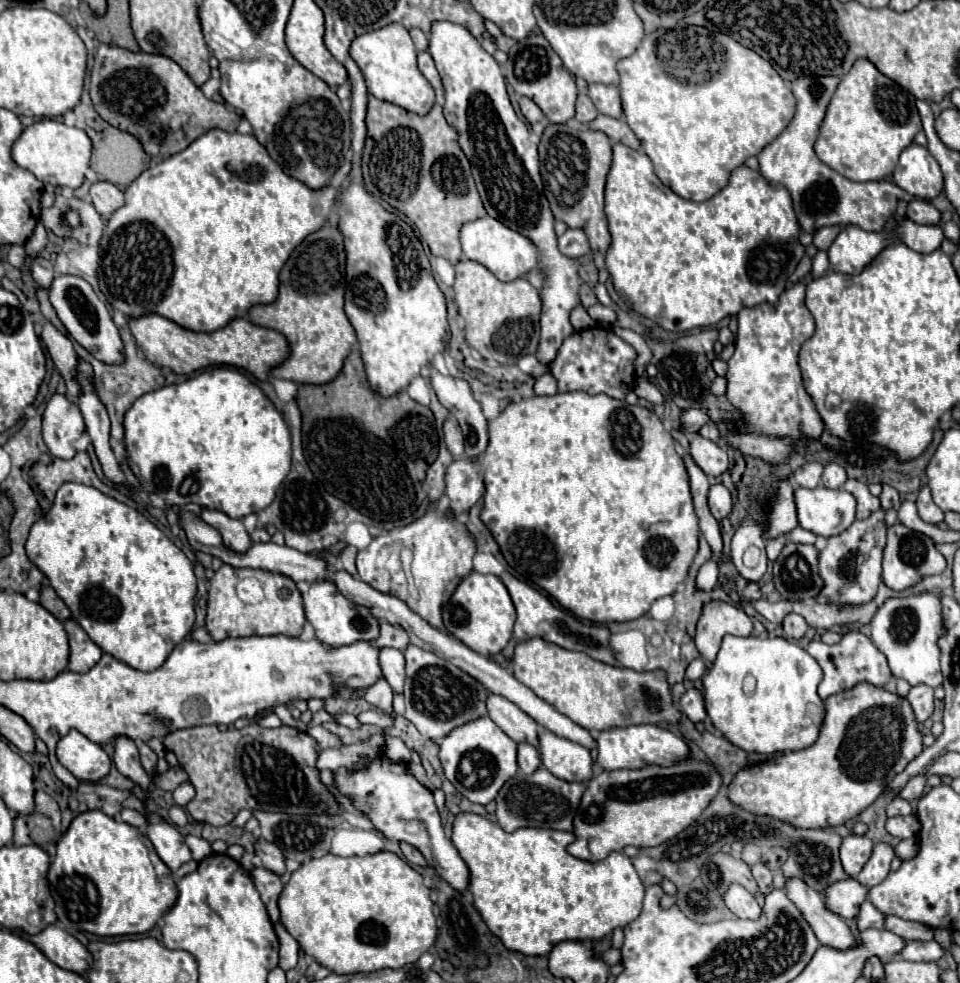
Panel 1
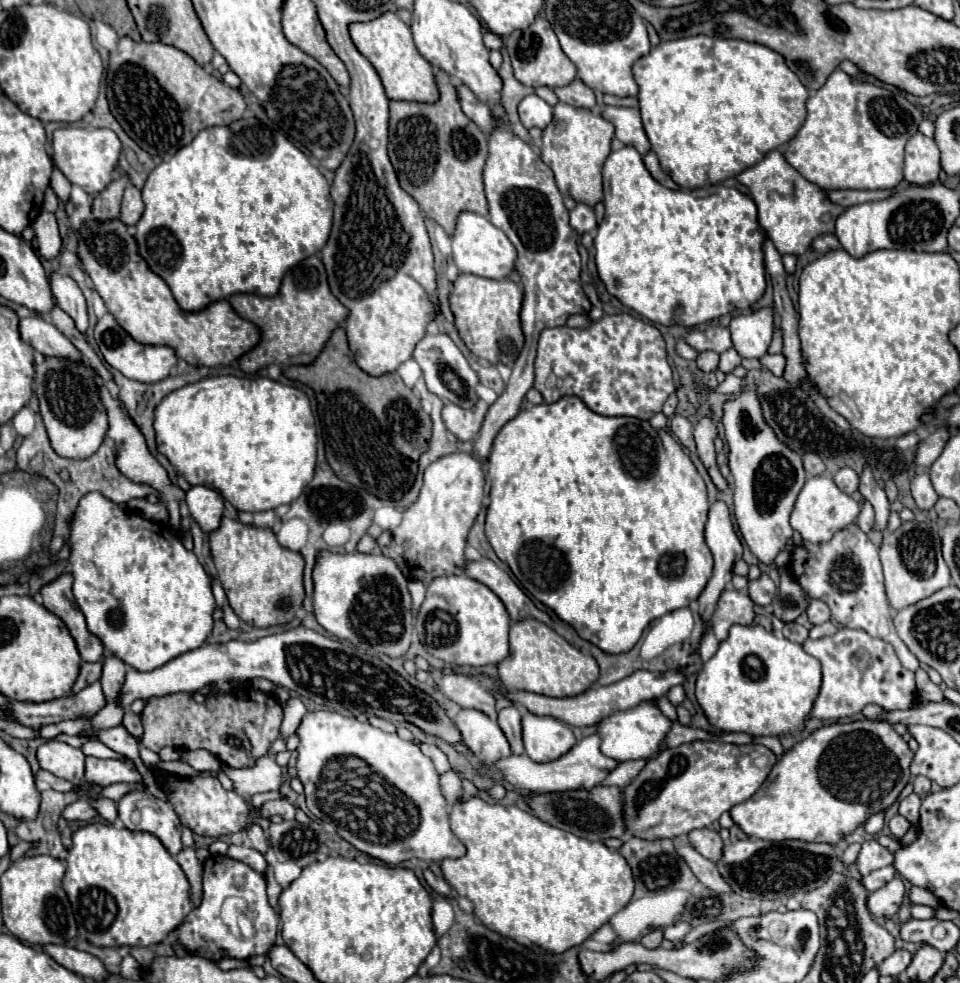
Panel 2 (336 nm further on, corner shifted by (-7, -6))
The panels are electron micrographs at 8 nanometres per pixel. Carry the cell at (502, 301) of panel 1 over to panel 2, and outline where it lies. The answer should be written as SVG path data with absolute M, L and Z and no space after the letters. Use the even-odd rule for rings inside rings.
M460 274L454 282L454 290L450 294L450 308L456 316L456 326L460 332L460 338L468 346L472 354L476 354L482 360L488 360L490 364L506 364L512 366L516 362L516 356L520 356L520 348L524 348L524 332L520 328L520 308L522 308L524 290L522 286L514 284L512 280L490 280L474 274Z

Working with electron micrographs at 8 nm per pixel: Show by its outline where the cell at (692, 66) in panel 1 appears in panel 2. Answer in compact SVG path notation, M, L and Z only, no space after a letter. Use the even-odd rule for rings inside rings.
M704 34L698 36L690 36L690 38L680 38L680 40L670 40L670 42L660 42L658 46L654 46L646 56L642 56L640 60L634 62L632 66L634 72L634 80L640 88L638 92L638 102L640 102L640 114L642 114L642 124L644 124L644 132L652 144L652 150L656 152L660 166L664 168L664 172L684 190L694 190L694 188L702 188L704 180L708 184L718 184L724 182L732 176L738 176L740 172L744 172L746 168L758 164L770 150L782 148L802 126L804 118L806 118L806 100L808 100L808 90L800 84L798 76L784 64L784 58L762 46L762 44L752 44L752 42L744 42L744 40L726 40L726 38L710 38Z

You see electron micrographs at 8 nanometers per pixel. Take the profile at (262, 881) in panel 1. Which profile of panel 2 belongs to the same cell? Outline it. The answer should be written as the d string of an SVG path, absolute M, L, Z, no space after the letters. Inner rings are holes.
M230 846L228 848L228 856L234 858L234 860L240 860L240 862L246 862L252 870L260 872L260 874L266 874L266 858L254 850L254 848L248 848L248 846Z

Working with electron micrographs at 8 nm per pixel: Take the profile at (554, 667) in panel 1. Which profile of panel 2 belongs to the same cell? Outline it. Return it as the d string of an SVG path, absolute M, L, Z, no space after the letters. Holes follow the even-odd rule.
M526 618L510 628L510 656L498 664L500 682L508 690L526 690L544 696L578 696L598 680L598 664L592 656L570 646L550 626Z

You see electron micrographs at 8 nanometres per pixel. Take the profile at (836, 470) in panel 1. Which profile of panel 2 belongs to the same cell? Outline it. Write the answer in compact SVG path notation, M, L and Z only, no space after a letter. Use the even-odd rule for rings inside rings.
M842 468L832 476L834 484L846 492L846 494L854 494L858 490L858 474L852 468Z

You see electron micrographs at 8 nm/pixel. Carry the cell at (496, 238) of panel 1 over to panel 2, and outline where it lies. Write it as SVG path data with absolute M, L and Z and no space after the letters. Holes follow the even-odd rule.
M462 212L458 216L456 232L452 236L452 256L460 272L470 272L484 278L502 280L514 270L516 262L516 248L508 240L508 236L490 224L488 218L474 214L474 212Z

